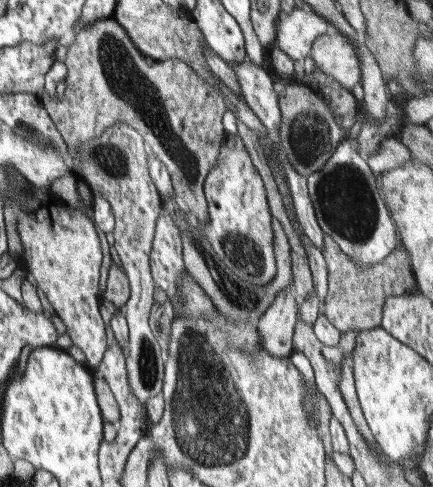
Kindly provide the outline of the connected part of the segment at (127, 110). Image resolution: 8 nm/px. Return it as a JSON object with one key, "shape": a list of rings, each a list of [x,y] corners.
{"shape":[[[113,17],[81,28],[64,63],[67,67],[64,98],[61,101],[50,98],[46,91],[41,98],[74,158],[74,168],[80,168],[80,155],[74,155],[80,142],[88,142],[108,126],[124,122],[140,132],[146,149],[168,168],[174,195],[182,198],[190,215],[198,223],[208,224],[203,184],[216,164],[225,134],[223,118],[227,107],[222,96],[180,58],[151,62]]]}

